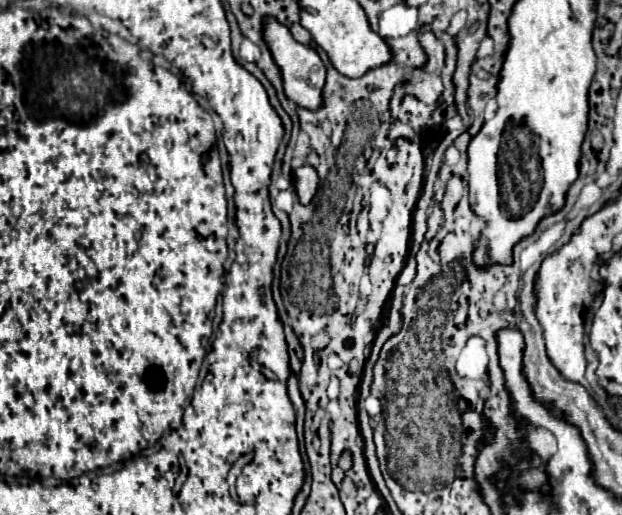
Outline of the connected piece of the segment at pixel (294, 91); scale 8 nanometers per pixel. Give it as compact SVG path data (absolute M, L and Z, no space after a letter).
M266 16L262 20L262 36L264 36L264 42L276 62L276 66L280 68L280 74L282 74L282 82L284 82L284 92L288 96L290 102L294 102L296 106L302 106L302 108L320 108L322 102L320 102L320 92L322 92L322 86L324 86L324 78L326 78L326 68L318 56L318 52L314 48L308 48L300 42L296 42L290 34L290 30L286 26L282 26L276 18L270 18Z

